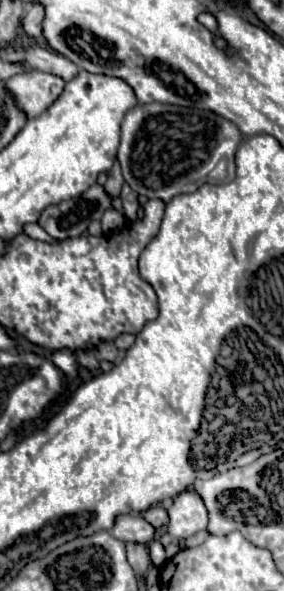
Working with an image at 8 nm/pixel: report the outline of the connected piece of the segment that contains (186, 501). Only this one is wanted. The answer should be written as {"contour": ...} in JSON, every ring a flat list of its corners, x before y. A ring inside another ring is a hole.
{"contour":[[185,490,175,496,173,504,167,508,167,516,167,532,179,540,207,528,207,510,195,490]]}

